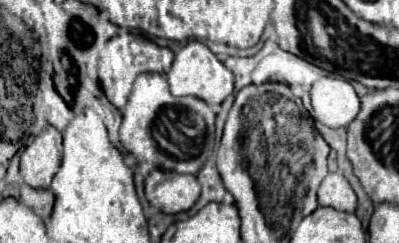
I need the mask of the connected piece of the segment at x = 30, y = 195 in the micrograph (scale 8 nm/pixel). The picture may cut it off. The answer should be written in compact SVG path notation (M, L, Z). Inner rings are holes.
M20 184L20 202L30 206L42 218L48 218L54 208L54 194L50 188L32 188L28 184Z

